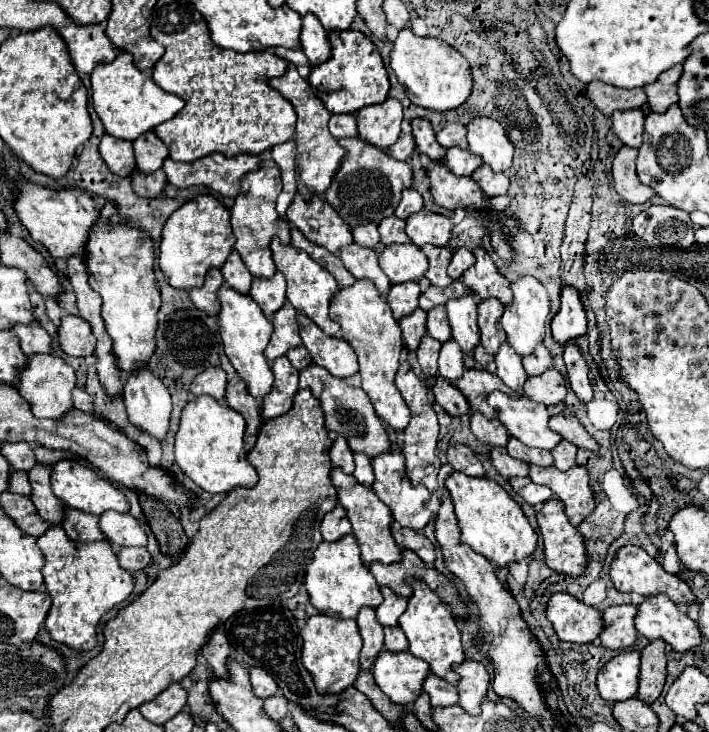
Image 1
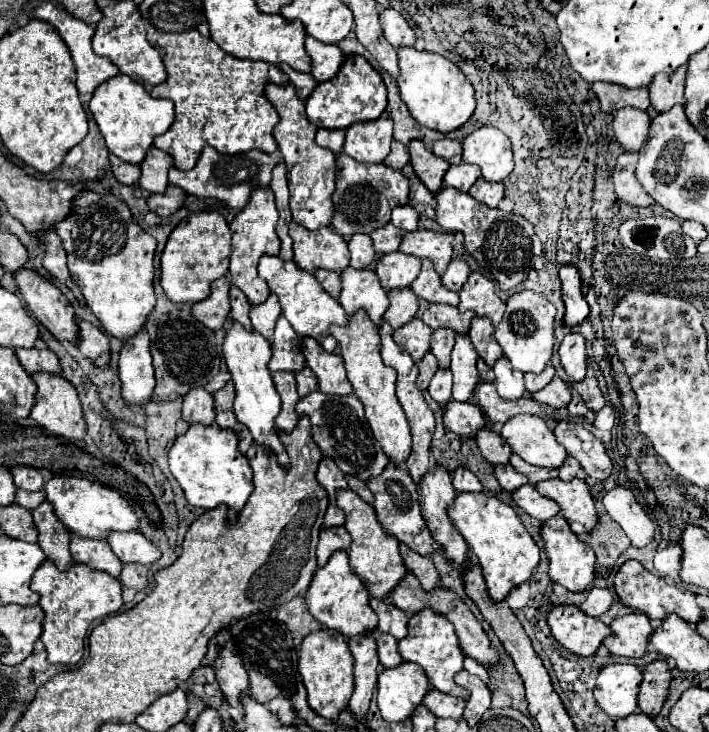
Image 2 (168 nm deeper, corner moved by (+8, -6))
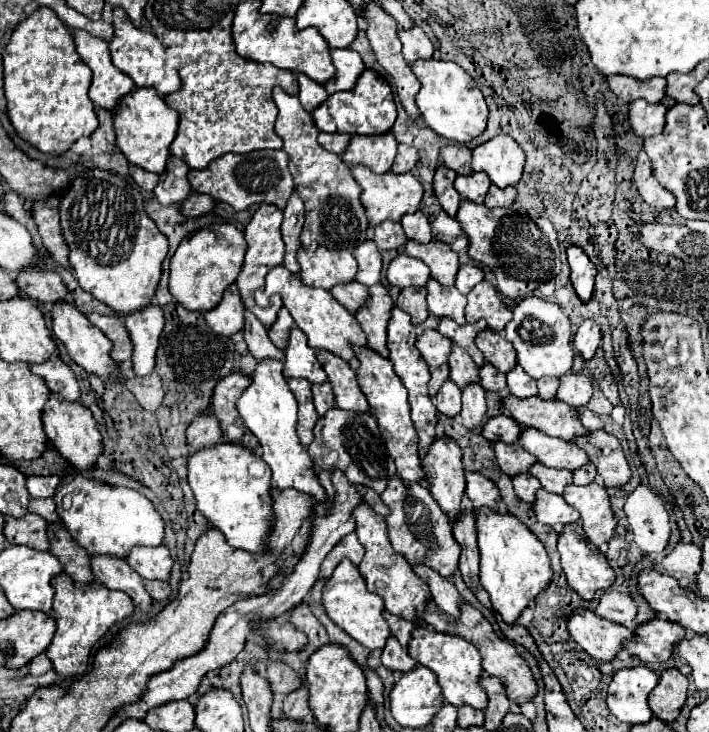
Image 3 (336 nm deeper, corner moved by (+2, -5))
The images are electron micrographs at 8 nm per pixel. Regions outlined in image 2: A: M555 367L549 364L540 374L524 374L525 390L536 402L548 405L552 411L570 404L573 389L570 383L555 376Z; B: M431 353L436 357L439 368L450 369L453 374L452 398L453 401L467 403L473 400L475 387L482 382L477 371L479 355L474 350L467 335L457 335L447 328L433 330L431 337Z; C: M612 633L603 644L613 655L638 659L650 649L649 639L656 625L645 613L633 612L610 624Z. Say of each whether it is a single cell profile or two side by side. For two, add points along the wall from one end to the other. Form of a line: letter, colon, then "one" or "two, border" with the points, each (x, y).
A: two, border (555, 376), (542, 387), (530, 395)
B: two, border (457, 335), (450, 353), (449, 368)
C: one

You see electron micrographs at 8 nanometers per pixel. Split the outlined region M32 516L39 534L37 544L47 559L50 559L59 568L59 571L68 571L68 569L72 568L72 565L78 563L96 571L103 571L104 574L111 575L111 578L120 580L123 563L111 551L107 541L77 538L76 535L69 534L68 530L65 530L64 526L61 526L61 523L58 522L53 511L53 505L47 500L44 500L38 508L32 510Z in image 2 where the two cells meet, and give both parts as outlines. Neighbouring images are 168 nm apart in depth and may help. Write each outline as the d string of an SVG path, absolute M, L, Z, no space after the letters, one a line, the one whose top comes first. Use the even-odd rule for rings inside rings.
M44 500L38 508L32 510L32 516L39 534L37 544L40 550L59 571L68 571L75 565L70 554L71 534L58 522L53 505Z
M71 534L70 554L74 564L78 563L96 571L103 571L104 574L111 575L111 578L120 580L123 563L111 551L107 541L77 538L76 535Z

